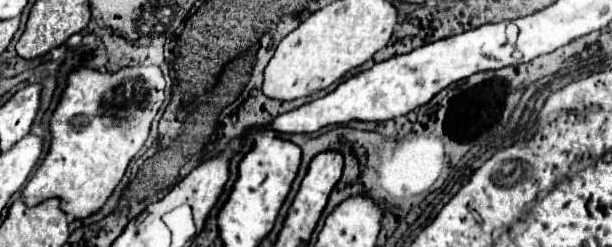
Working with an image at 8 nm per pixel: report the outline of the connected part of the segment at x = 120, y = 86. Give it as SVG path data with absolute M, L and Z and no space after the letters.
M137 65L137 67L125 67L119 71L105 71L105 73L87 67L77 67L75 71L71 71L67 75L67 85L61 93L57 109L49 121L49 129L51 129L49 153L35 171L33 179L23 189L25 203L33 207L49 197L59 197L63 205L61 209L67 215L73 215L75 219L85 219L87 215L95 213L109 199L109 195L121 181L129 161L139 153L139 149L147 141L151 121L165 99L163 89L165 89L165 79L161 75L161 69L155 65L149 67Z

